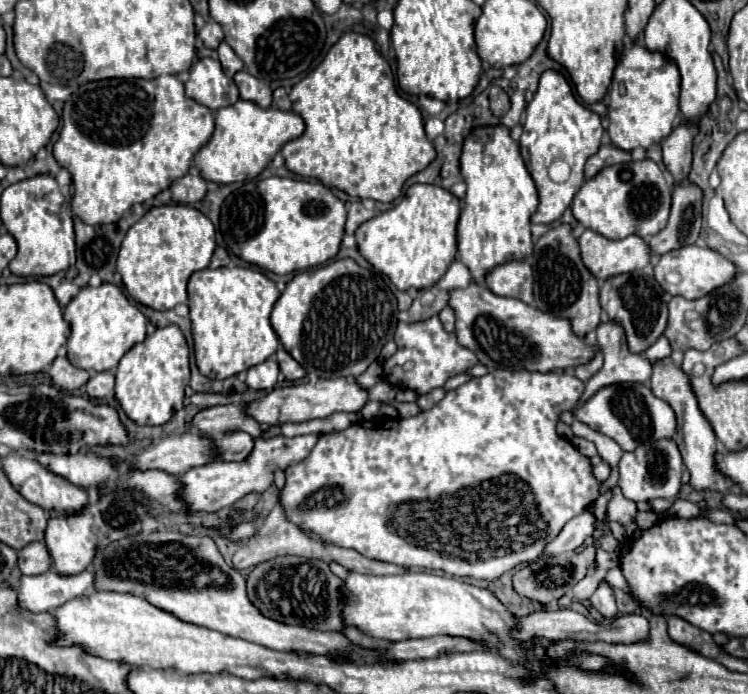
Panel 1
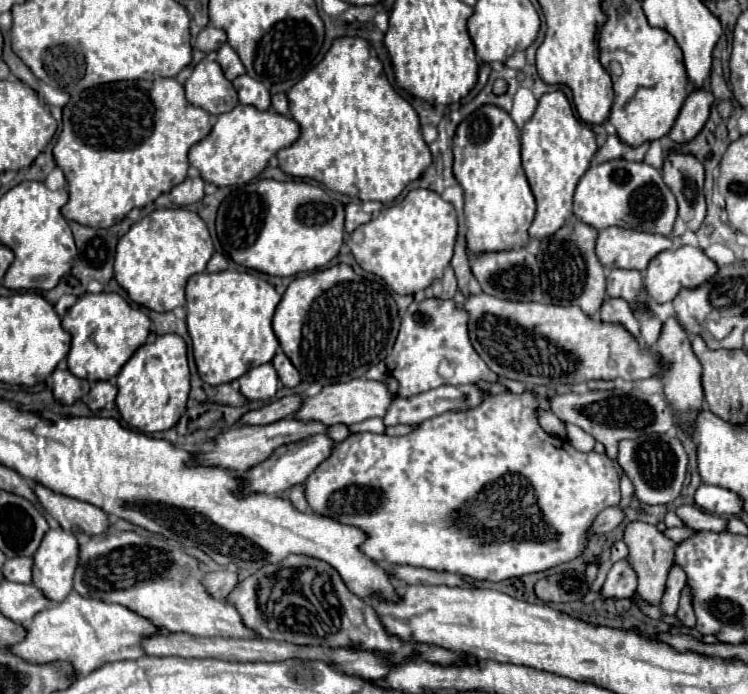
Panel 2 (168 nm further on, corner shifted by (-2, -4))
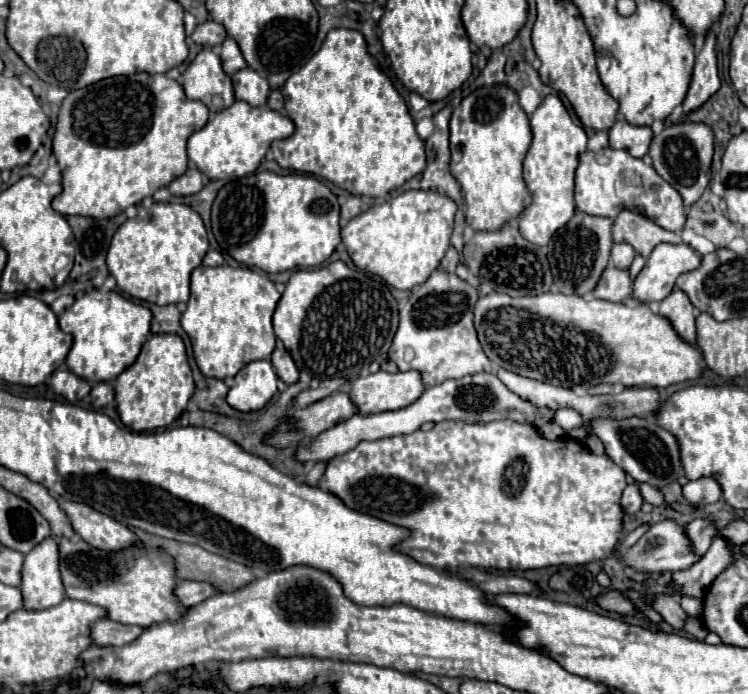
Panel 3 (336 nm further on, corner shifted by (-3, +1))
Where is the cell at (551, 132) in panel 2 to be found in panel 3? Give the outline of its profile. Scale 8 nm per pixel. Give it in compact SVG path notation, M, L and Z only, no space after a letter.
M549 94L541 102L541 106L531 116L531 128L533 144L523 162L523 178L533 200L531 206L517 216L517 224L521 236L525 236L537 246L545 246L551 240L553 232L565 226L575 214L573 178L577 168L577 156L587 150L587 134L571 120L567 108L557 94Z

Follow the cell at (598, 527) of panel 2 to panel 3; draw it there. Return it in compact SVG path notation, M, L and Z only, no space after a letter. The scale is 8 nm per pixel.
M637 482L629 484L629 486L625 488L625 492L623 492L623 498L621 498L623 510L625 510L627 514L631 514L631 512L639 512L643 502L645 502L645 500L643 500L643 496L641 496L639 488L637 488Z

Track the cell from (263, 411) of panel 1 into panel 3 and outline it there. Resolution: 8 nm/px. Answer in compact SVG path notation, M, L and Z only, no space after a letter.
M375 372L367 378L349 382L349 396L357 404L359 414L377 414L385 410L399 410L413 404L425 392L421 372Z

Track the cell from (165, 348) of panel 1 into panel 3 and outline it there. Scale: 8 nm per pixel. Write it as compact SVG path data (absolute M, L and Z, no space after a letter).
M153 334L143 344L143 350L141 350L139 358L135 360L135 364L129 366L115 380L117 412L119 412L121 422L125 426L129 426L131 430L135 430L135 432L165 428L173 420L177 420L181 416L181 412L187 408L187 402L189 402L193 390L195 390L195 384L193 384L193 376L191 376L191 368L189 368L189 362L187 362L187 354L185 354L183 340L179 336L175 336L175 334Z

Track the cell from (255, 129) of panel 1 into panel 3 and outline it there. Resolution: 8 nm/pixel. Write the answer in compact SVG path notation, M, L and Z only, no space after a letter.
M235 100L233 106L217 112L213 120L191 134L191 138L187 140L187 156L209 180L241 178L257 170L273 140L287 138L293 134L293 130L295 124L285 114L275 112L267 106L253 108L243 100Z

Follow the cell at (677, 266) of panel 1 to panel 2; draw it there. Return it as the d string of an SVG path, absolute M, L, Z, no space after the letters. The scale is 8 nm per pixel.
M686 245L686 247L670 249L670 251L656 255L646 269L644 285L646 285L646 291L652 297L652 301L666 303L666 301L672 301L680 289L696 289L696 285L704 285L704 281L708 281L708 277L716 275L716 269L718 269L718 265L702 249Z

